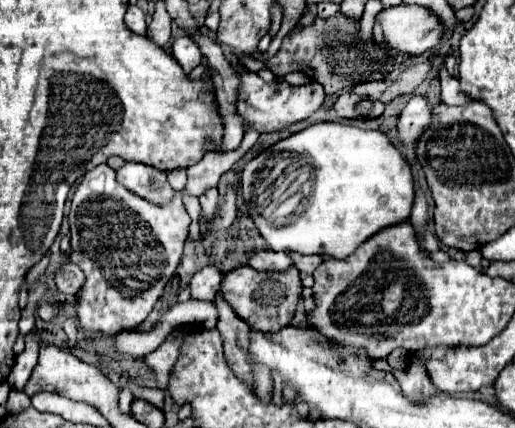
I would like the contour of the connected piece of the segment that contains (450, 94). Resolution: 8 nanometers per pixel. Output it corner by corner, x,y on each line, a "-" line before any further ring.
444,66
440,70
440,82
442,82
442,102
444,104
466,104
466,102
470,102
470,98
460,92
460,82
456,78
452,78

